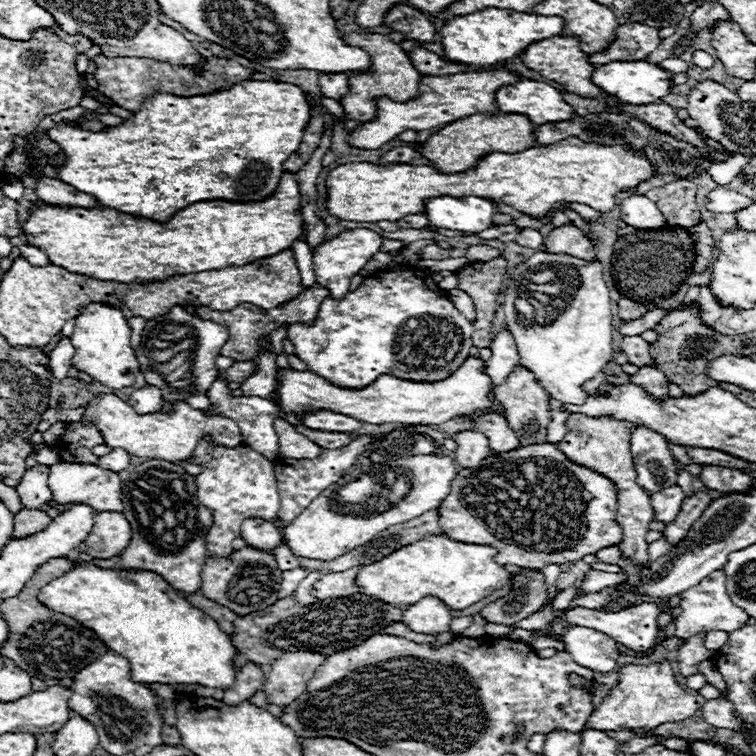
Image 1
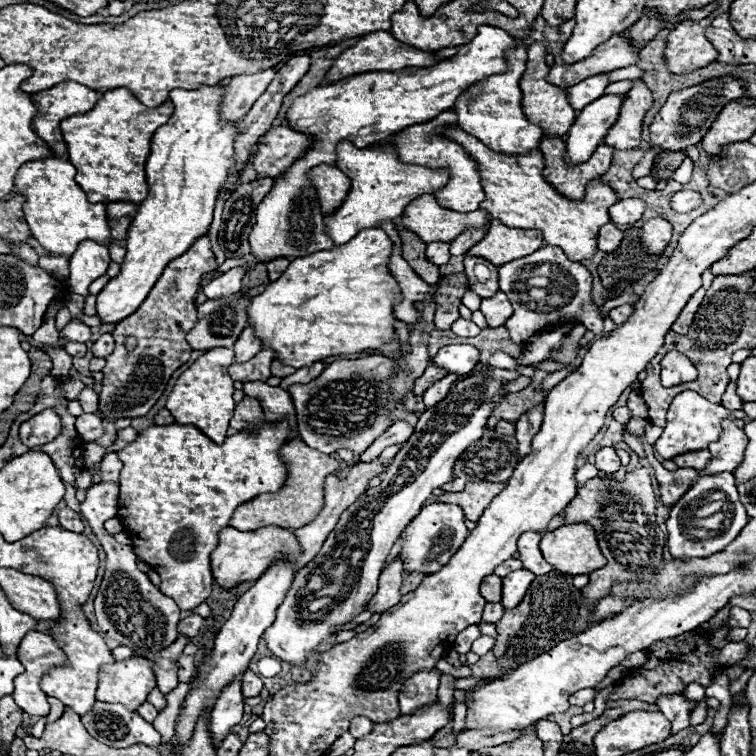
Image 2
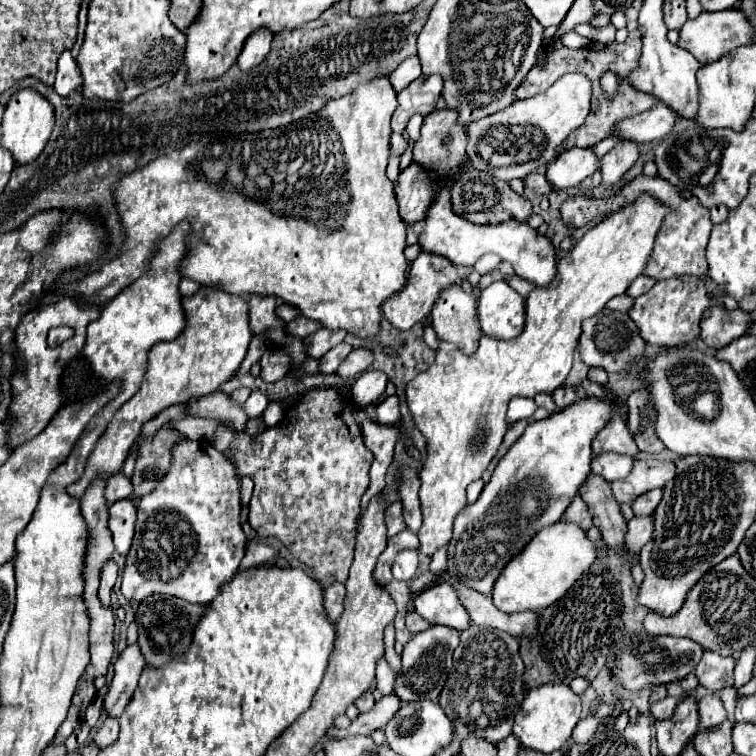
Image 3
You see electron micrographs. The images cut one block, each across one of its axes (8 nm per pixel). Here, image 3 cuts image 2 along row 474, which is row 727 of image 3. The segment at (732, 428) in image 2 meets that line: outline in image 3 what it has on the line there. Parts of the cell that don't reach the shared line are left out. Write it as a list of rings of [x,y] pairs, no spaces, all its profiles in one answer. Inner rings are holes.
[[[708,694],[698,700],[698,714],[700,714],[700,728],[714,728],[726,720],[726,710],[716,694]]]

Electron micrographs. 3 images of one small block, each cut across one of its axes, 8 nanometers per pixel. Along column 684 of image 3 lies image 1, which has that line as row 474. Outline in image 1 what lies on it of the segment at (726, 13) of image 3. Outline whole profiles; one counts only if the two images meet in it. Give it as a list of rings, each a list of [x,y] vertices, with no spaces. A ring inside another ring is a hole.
[[[44,464],[26,468],[20,484],[16,486],[16,492],[26,508],[38,510],[42,504],[48,504],[52,500],[52,490],[48,486],[48,474],[50,474],[50,468]]]

